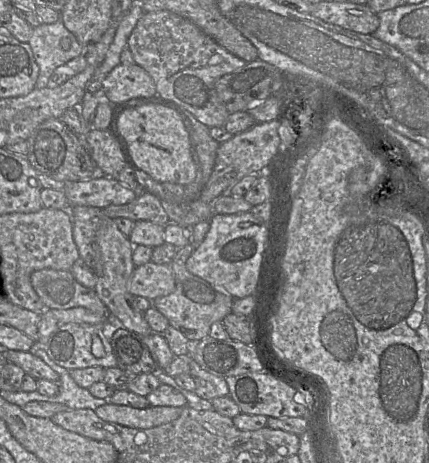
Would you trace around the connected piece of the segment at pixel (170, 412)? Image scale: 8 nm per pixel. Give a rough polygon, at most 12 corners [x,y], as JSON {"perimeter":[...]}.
{"perimeter":[[106,404],[95,410],[110,423],[149,429],[177,419],[181,407],[137,409]]}

